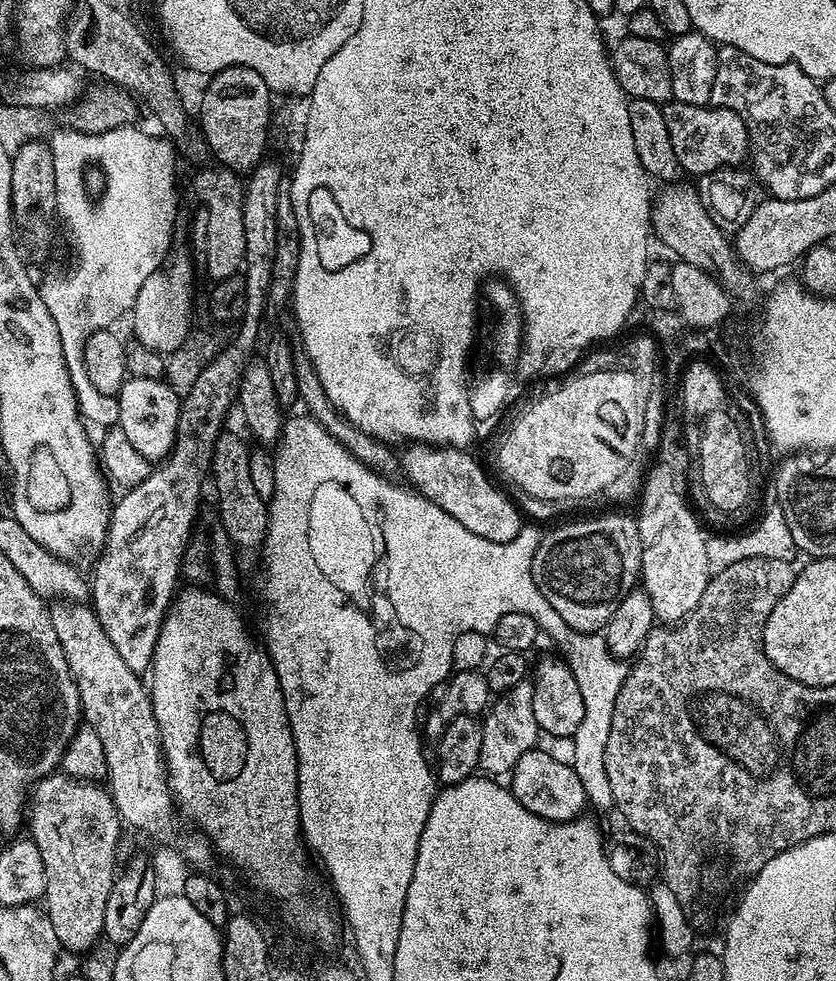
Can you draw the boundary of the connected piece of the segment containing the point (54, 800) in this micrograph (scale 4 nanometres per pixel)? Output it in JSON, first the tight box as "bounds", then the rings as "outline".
{"bounds":[26,774,122,954],"outline":[[[53,774],[44,776],[37,784],[32,785],[32,791],[26,801],[26,832],[27,835],[38,846],[38,854],[42,854],[42,866],[46,874],[46,886],[42,897],[42,908],[54,926],[54,932],[57,934],[57,940],[61,949],[83,954],[92,948],[97,940],[101,939],[104,931],[104,919],[106,918],[106,898],[110,898],[110,890],[112,882],[118,875],[118,863],[116,864],[116,847],[120,844],[120,828],[122,829],[122,821],[118,810],[112,801],[112,793],[107,787],[101,786],[99,783],[91,780],[76,780],[73,776],[65,776],[63,774]]]}

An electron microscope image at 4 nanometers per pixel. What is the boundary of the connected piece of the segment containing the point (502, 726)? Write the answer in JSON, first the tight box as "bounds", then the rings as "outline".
{"bounds":[479,678,542,778],"outline":[[[526,678],[510,690],[499,693],[491,701],[487,712],[482,716],[482,754],[479,771],[492,778],[504,778],[511,773],[513,766],[522,754],[537,747],[542,733],[538,722],[534,722],[534,690],[532,680]]]}

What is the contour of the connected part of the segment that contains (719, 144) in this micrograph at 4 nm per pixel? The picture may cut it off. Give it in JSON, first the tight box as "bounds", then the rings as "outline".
{"bounds":[663,99,749,178],"outline":[[[674,99],[663,105],[663,110],[670,146],[674,146],[674,154],[685,173],[693,172],[693,177],[699,178],[720,168],[743,165],[749,159],[748,131],[734,110],[708,104],[687,104]]]}

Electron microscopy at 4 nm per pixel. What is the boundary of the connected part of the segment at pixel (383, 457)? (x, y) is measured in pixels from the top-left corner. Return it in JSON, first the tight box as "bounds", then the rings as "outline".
{"bounds":[280,311,398,477],"outline":[[[284,311],[280,316],[280,324],[284,327],[282,336],[283,339],[288,341],[292,350],[292,360],[295,362],[295,377],[298,381],[298,400],[299,403],[304,403],[303,411],[312,416],[314,422],[318,422],[318,426],[322,426],[322,430],[326,430],[326,434],[335,438],[346,451],[354,454],[354,458],[358,458],[358,462],[362,462],[362,466],[374,470],[380,476],[395,477],[398,472],[397,455],[394,452],[392,454],[391,450],[388,449],[391,447],[385,441],[378,440],[375,436],[363,432],[358,426],[354,426],[336,409],[334,402],[330,402],[330,398],[326,398],[326,390],[322,390],[318,370],[314,370],[314,362],[310,362],[310,358],[304,349],[304,343],[300,340],[300,330],[296,327],[296,317],[291,311]]]}

